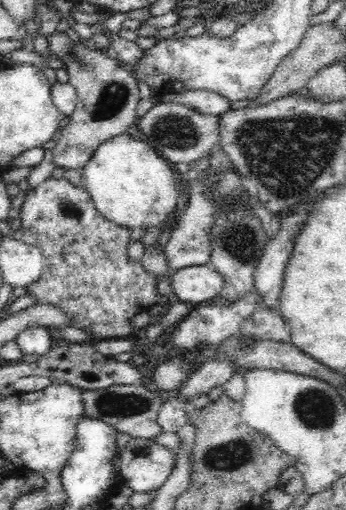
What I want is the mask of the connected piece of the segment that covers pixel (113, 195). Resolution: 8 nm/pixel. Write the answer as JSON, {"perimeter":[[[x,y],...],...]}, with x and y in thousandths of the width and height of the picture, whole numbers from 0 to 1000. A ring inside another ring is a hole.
{"perimeter":[[[367,261],[295,278],[260,316],[234,331],[240,369],[257,378],[280,414],[315,433],[335,435],[338,441],[382,443],[384,449],[471,449],[503,435],[506,402],[517,390],[517,371],[506,363],[509,339],[494,331],[494,320],[465,310],[419,273],[393,273],[396,269]]]}

